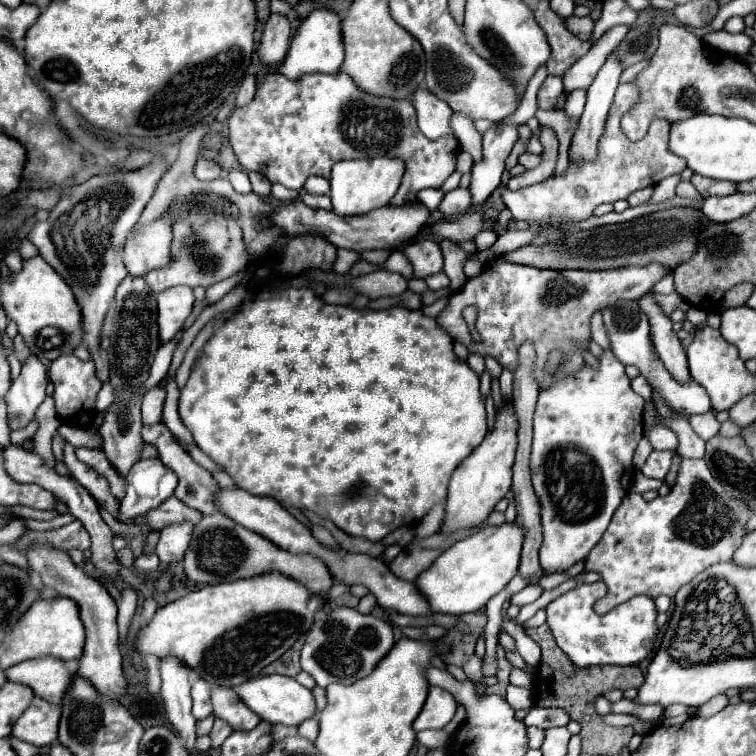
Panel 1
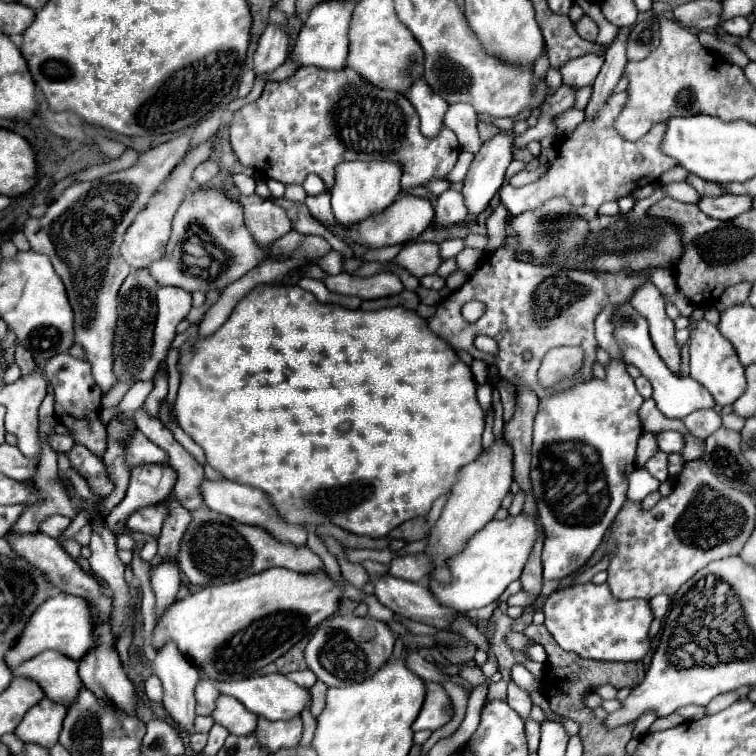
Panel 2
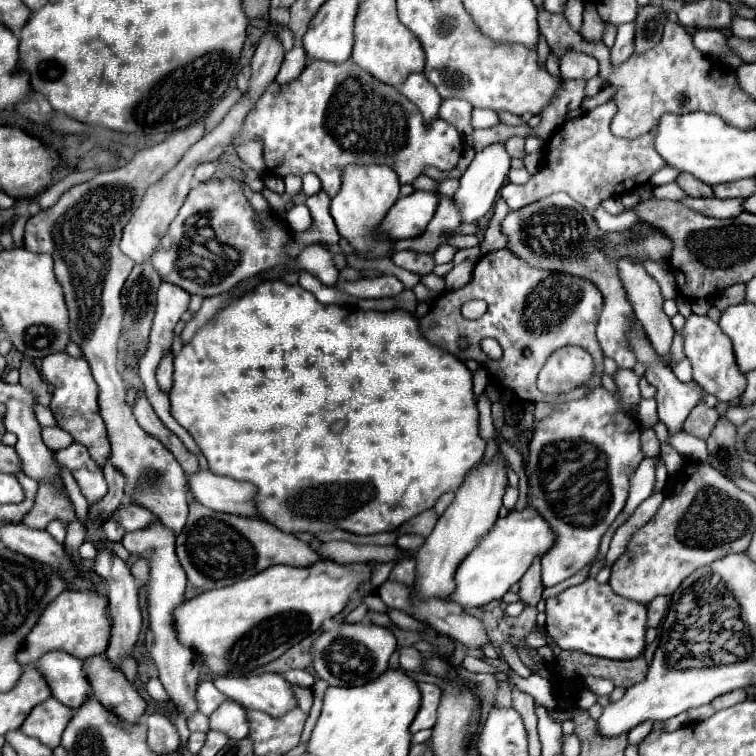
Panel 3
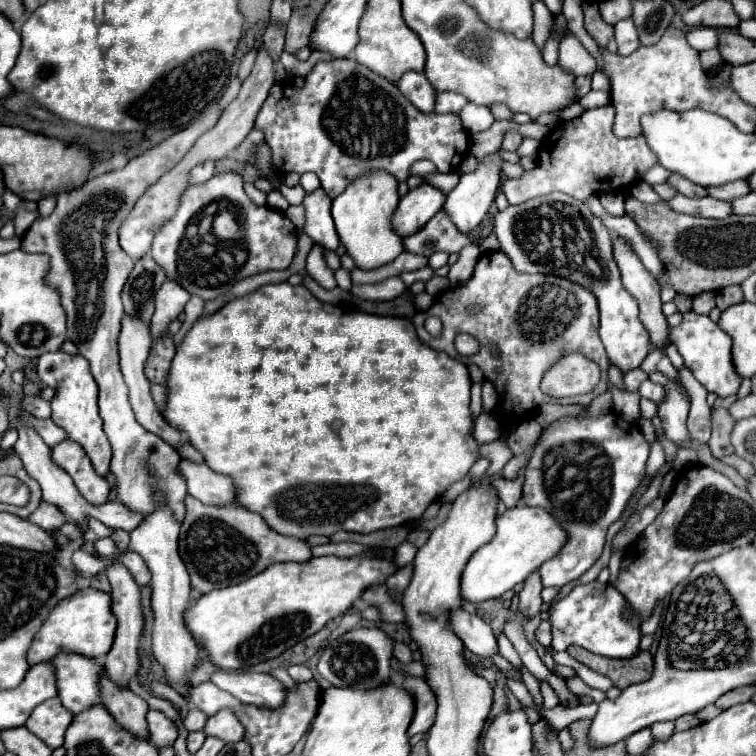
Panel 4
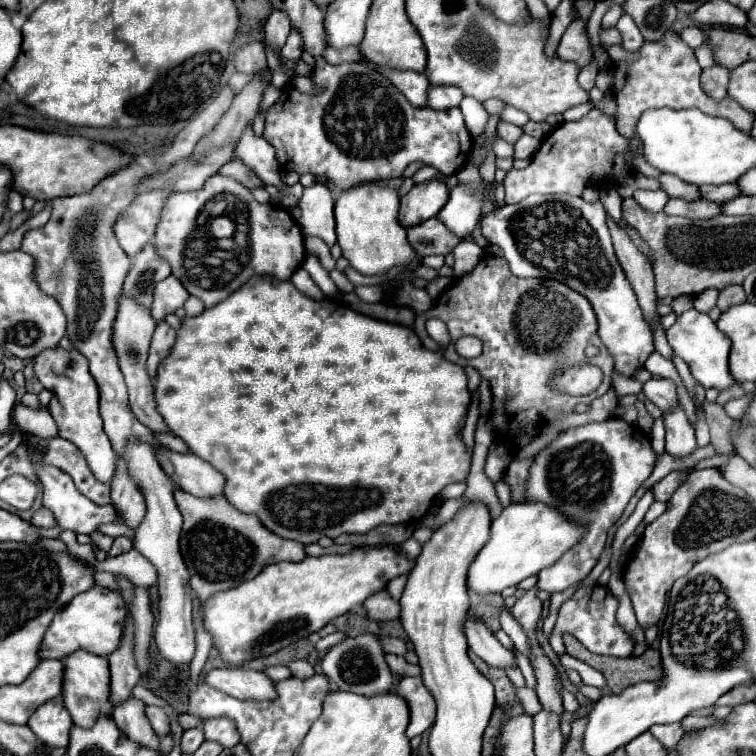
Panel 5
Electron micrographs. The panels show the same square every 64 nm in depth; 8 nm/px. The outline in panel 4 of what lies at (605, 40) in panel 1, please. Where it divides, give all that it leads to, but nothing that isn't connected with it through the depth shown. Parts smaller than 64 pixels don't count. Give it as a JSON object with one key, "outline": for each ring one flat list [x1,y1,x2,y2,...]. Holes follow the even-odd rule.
{"outline":[[568,32,566,38,560,42,558,64,562,70,572,72,574,76,590,76,596,72,594,56,588,54,588,50,571,32]]}

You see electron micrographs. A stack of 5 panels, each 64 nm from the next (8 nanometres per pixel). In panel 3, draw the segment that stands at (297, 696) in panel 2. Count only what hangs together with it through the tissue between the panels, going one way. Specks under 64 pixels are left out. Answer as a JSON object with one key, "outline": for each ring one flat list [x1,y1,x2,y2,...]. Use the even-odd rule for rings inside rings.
{"outline":[[258,674,258,676,216,676,216,688,230,700,236,700,244,708,260,710,272,718,280,718,298,706,298,698,292,684,282,674]]}

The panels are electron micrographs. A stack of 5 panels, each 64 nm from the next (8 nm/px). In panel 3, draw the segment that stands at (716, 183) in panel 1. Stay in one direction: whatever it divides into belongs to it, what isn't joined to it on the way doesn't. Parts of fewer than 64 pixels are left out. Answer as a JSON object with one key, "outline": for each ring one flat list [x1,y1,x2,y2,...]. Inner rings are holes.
{"outline":[[682,174,682,176,678,176,676,182,678,182,692,198,708,198,708,196,714,196,712,186,700,182,700,180,694,178,692,174]]}

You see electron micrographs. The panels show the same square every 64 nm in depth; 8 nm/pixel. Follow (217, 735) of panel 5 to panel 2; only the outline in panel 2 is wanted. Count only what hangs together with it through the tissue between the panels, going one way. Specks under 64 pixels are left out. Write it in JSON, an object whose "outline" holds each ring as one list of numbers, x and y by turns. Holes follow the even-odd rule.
{"outline":[[226,694,218,696,212,718,214,718,214,722,228,728,230,734,236,734,236,736,254,732,256,724,258,724,258,716,254,712,248,712,244,708,244,704,240,704,236,698,226,696]]}

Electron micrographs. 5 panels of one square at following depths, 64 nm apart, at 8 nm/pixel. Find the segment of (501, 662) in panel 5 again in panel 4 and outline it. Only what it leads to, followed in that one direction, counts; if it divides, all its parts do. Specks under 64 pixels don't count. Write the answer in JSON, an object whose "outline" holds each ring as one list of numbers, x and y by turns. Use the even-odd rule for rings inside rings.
{"outline":[[456,608,448,616,448,626,472,654,490,658,494,652,498,652,496,638,492,634,490,626,482,618,472,616,472,614,464,612,462,608]]}

